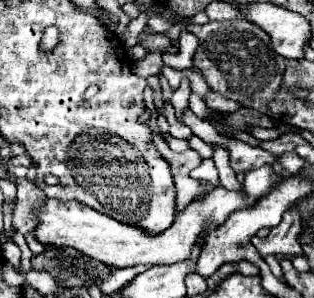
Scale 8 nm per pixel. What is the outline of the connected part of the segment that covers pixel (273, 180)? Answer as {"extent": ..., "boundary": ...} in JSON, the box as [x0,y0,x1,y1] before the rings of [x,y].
{"extent":[35,164,285,268],"boundary":[[[271,164],[251,170],[251,172],[247,172],[247,176],[243,180],[241,190],[231,192],[223,186],[211,188],[209,192],[205,192],[205,196],[195,198],[187,208],[175,212],[173,226],[169,226],[165,232],[159,232],[157,236],[149,236],[149,232],[145,232],[143,228],[117,222],[101,212],[95,212],[93,208],[89,208],[77,200],[61,202],[55,198],[47,198],[43,208],[35,210],[37,220],[39,220],[39,224],[35,228],[35,236],[43,244],[73,246],[81,254],[87,254],[87,256],[91,256],[103,264],[115,266],[115,268],[127,268],[127,266],[137,266],[137,264],[147,264],[147,266],[175,264],[179,260],[187,260],[193,248],[199,248],[199,250],[205,248],[205,240],[207,240],[209,232],[215,232],[229,218],[229,214],[251,208],[283,180],[285,180],[285,176],[279,176]]]}

